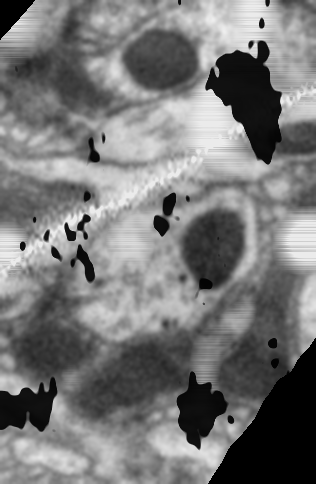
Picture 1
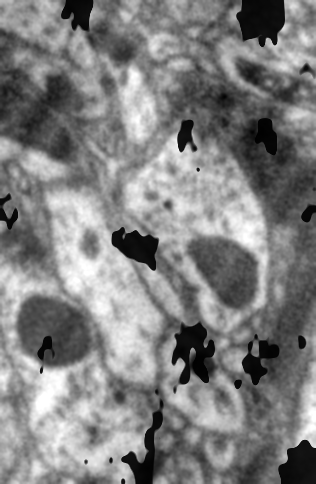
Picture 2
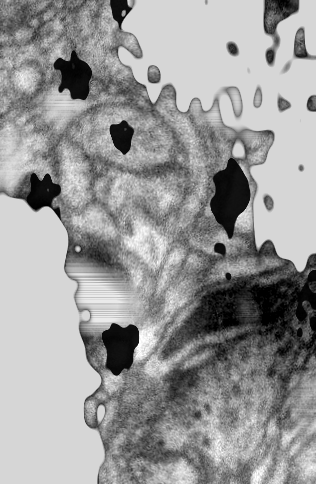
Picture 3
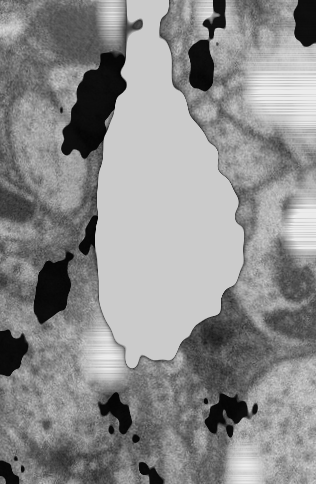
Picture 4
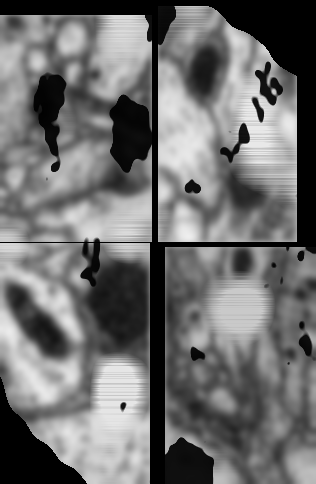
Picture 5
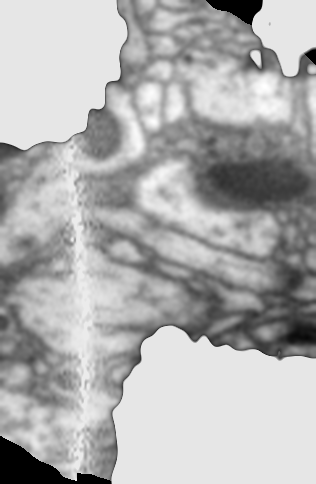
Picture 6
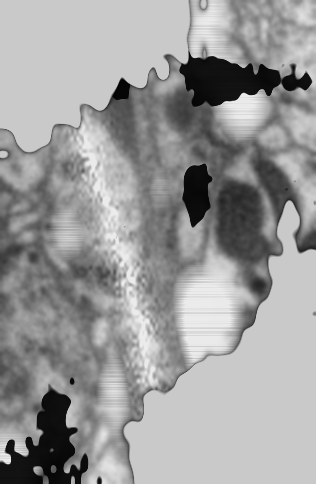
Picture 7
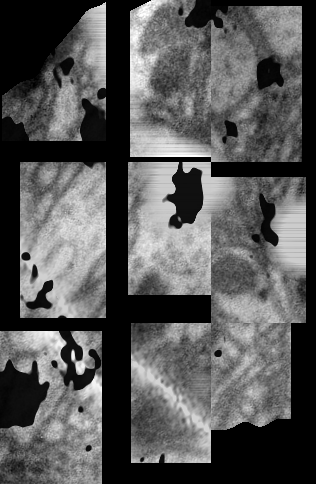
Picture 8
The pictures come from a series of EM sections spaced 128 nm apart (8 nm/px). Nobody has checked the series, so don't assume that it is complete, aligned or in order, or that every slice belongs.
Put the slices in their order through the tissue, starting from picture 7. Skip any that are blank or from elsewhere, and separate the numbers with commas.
7, 4, 3, 5, 6, 8, 2, 1

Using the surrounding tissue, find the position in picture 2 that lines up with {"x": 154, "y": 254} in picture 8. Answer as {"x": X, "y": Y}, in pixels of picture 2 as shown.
{"x": 175, "y": 234}

